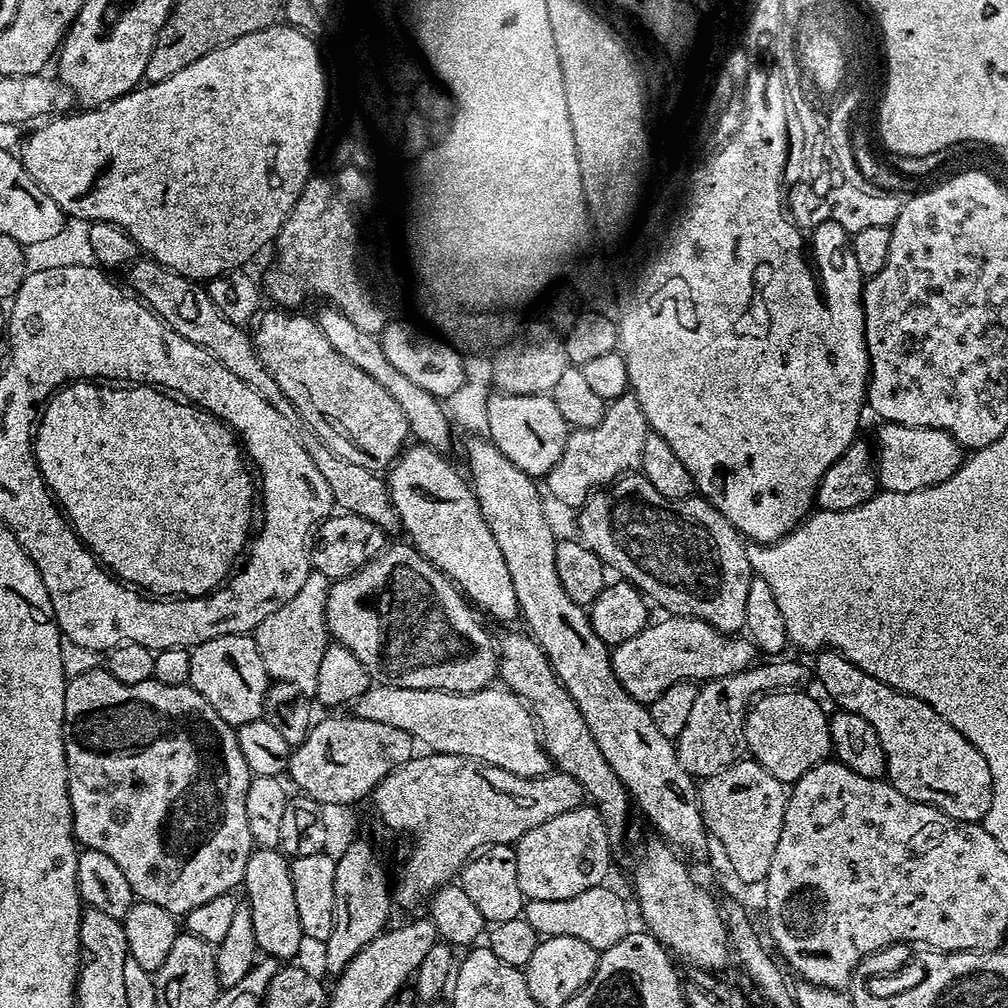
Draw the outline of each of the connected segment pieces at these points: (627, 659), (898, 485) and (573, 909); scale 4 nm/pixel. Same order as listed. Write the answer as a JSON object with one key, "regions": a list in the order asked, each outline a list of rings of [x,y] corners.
{"regions":[[[[665,615],[663,619],[658,621],[657,624],[655,622],[649,623],[636,637],[613,647],[610,652],[610,668],[617,681],[622,685],[623,691],[627,695],[633,696],[642,705],[650,706],[671,684],[681,683],[680,651],[683,648],[684,672],[688,675],[685,677],[692,682],[717,680],[735,672],[744,672],[757,663],[758,649],[752,640],[745,638],[743,635],[719,632],[717,628],[710,626],[705,620],[699,620],[696,616]]],[[[901,424],[879,425],[874,443],[874,459],[878,484],[885,492],[913,492],[946,482],[960,469],[966,459],[965,449],[948,432],[941,428],[902,426]]],[[[592,887],[573,898],[528,900],[522,915],[539,937],[581,938],[582,942],[601,952],[621,941],[630,931],[626,904],[618,893],[608,887]]]]}

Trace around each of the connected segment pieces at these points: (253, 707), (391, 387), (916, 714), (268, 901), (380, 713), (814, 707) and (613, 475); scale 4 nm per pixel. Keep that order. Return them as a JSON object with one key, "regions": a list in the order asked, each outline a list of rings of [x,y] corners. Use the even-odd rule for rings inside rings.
{"regions":[[[[224,632],[195,645],[190,653],[187,683],[198,690],[198,694],[202,694],[202,698],[206,698],[206,702],[214,706],[214,710],[218,710],[223,720],[239,726],[265,715],[270,677],[263,665],[255,635]]],[[[324,306],[320,313],[315,313],[314,319],[322,330],[326,342],[330,342],[330,346],[334,346],[334,350],[338,350],[338,354],[342,354],[342,358],[346,358],[346,362],[358,366],[358,370],[362,370],[362,374],[370,374],[370,378],[374,378],[374,382],[378,382],[378,386],[385,388],[390,394],[390,398],[394,398],[394,402],[398,402],[398,406],[402,408],[402,414],[406,414],[409,433],[419,443],[426,444],[443,454],[447,453],[447,448],[452,444],[454,428],[444,413],[443,403],[426,390],[419,389],[417,383],[410,382],[410,379],[400,374],[394,366],[390,366],[385,354],[382,354],[379,339],[371,332],[358,330],[358,326],[354,326],[354,322],[350,322],[336,308]]],[[[824,650],[817,656],[820,657],[816,668],[814,664],[815,679],[816,676],[820,679],[825,694],[836,703],[835,707],[858,714],[874,726],[886,754],[888,783],[906,794],[906,798],[920,804],[933,804],[950,818],[983,821],[992,801],[992,775],[986,758],[982,758],[965,736],[958,734],[958,730],[926,702],[866,674],[839,652]]],[[[257,847],[246,862],[242,892],[248,895],[245,896],[246,903],[252,907],[257,949],[264,956],[274,957],[276,961],[291,961],[288,959],[299,954],[300,943],[305,943],[306,937],[302,930],[302,922],[298,922],[292,869],[284,853],[276,848]]],[[[377,683],[370,686],[354,701],[355,719],[370,722],[386,722],[386,726],[398,726],[406,730],[413,741],[425,744],[429,753],[469,756],[471,760],[481,760],[492,770],[510,770],[519,776],[546,776],[550,772],[550,759],[544,751],[536,721],[532,719],[527,704],[503,686],[489,686],[477,692],[443,692],[442,690],[418,690]]],[[[781,690],[779,692],[769,692],[757,699],[755,703],[747,709],[746,719],[742,724],[742,740],[750,751],[751,759],[756,760],[774,778],[778,778],[781,784],[791,785],[806,770],[810,770],[815,764],[823,764],[829,759],[832,752],[832,735],[828,729],[829,713],[824,713],[824,708],[812,696],[807,696],[804,690]]],[[[625,394],[611,401],[605,407],[604,417],[598,426],[577,428],[569,435],[562,458],[547,474],[549,494],[568,508],[583,508],[593,492],[639,469],[642,446],[646,446],[649,431],[646,414],[642,414],[642,406],[636,396]]]]}

